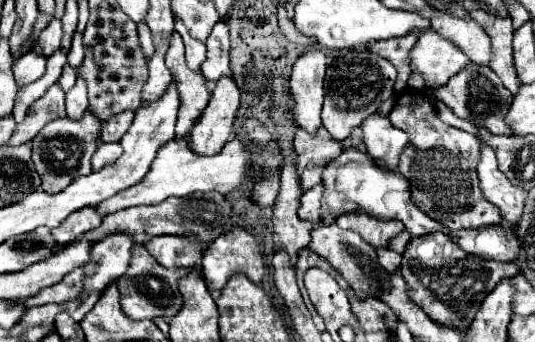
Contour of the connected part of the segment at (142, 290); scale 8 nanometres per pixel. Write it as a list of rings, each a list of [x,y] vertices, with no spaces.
[[[135,246],[131,250],[131,264],[127,272],[119,278],[119,296],[121,296],[121,310],[133,318],[133,320],[143,320],[149,318],[153,320],[155,316],[163,316],[165,320],[171,320],[175,312],[183,306],[183,298],[177,288],[177,280],[185,276],[189,270],[167,270],[163,268],[149,252],[145,246]]]

